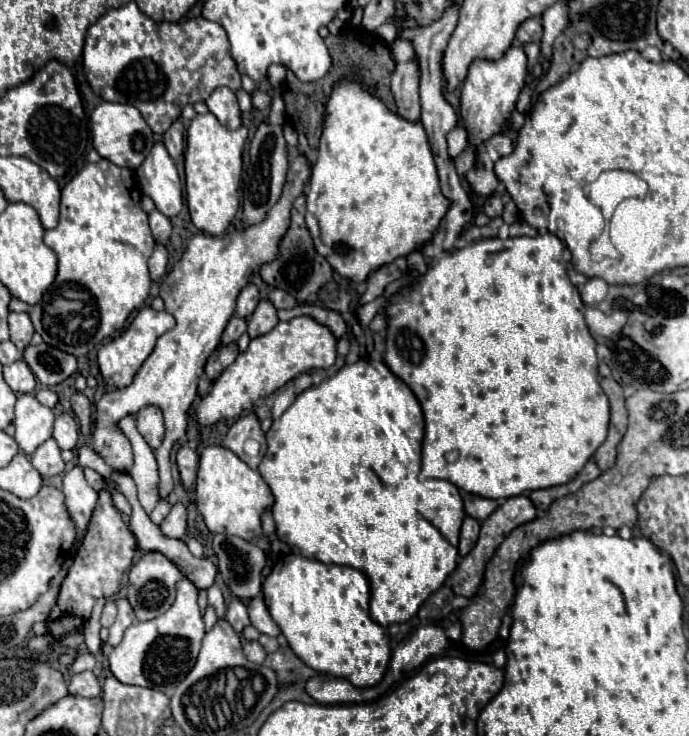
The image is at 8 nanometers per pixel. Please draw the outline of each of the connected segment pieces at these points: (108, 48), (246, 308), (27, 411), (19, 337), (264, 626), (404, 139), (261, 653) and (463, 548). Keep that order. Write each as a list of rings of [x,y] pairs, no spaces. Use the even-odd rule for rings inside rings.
[[[130,1],[120,9],[108,11],[88,27],[82,63],[84,75],[98,97],[104,101],[132,103],[156,135],[164,135],[172,127],[184,105],[206,101],[206,91],[210,95],[216,87],[230,87],[238,97],[240,109],[252,109],[252,99],[242,89],[240,73],[230,55],[226,31],[204,17],[158,23]]]
[[[248,283],[242,291],[240,291],[240,295],[238,295],[238,303],[236,303],[236,317],[240,317],[240,319],[248,319],[252,313],[254,313],[254,309],[256,309],[256,305],[258,305],[258,289],[256,289],[256,285],[254,283]]]
[[[34,393],[20,395],[16,401],[16,443],[26,453],[32,455],[44,441],[52,437],[54,413],[36,401]]]
[[[10,313],[8,315],[8,325],[10,325],[10,341],[20,351],[24,351],[30,345],[30,339],[34,335],[30,315],[28,313]]]
[[[258,595],[256,599],[250,601],[248,605],[248,615],[250,615],[250,621],[252,625],[260,631],[260,633],[266,633],[270,637],[278,637],[280,635],[280,627],[274,623],[274,619],[268,615],[268,609],[264,605],[264,597]]]
[[[348,77],[348,79],[342,79],[342,81],[336,83],[336,87],[334,87],[334,91],[330,95],[330,101],[326,105],[326,123],[324,123],[324,131],[322,131],[322,137],[320,137],[318,161],[312,167],[312,179],[310,179],[310,191],[306,195],[306,205],[308,205],[308,209],[306,209],[306,225],[308,225],[310,235],[314,237],[316,251],[322,257],[326,257],[332,263],[332,269],[338,271],[342,277],[348,277],[352,281],[366,281],[368,275],[372,271],[376,271],[378,267],[392,263],[396,257],[410,255],[414,249],[418,249],[426,241],[430,241],[432,235],[434,235],[434,231],[436,231],[436,227],[438,227],[438,223],[440,223],[440,219],[446,215],[448,201],[440,193],[440,185],[438,185],[438,179],[436,179],[436,165],[434,165],[432,151],[430,151],[430,145],[428,145],[426,131],[424,131],[422,123],[410,123],[410,121],[400,119],[398,115],[390,113],[386,109],[386,105],[378,97],[372,97],[368,85],[362,85],[362,83],[358,85],[356,81],[352,81]],[[340,245],[346,251],[344,255],[336,255],[336,251],[334,251]]]
[[[246,641],[246,645],[244,645],[244,655],[246,655],[250,661],[254,661],[254,663],[262,663],[264,657],[266,657],[266,651],[264,651],[264,647],[262,647],[258,641]]]
[[[466,517],[462,523],[462,531],[460,531],[460,545],[458,545],[460,557],[468,555],[474,549],[476,541],[478,541],[478,533],[480,533],[480,521]]]

